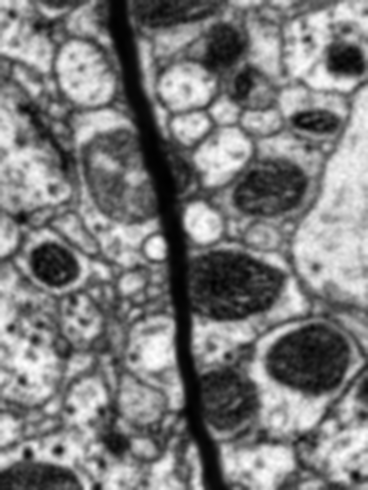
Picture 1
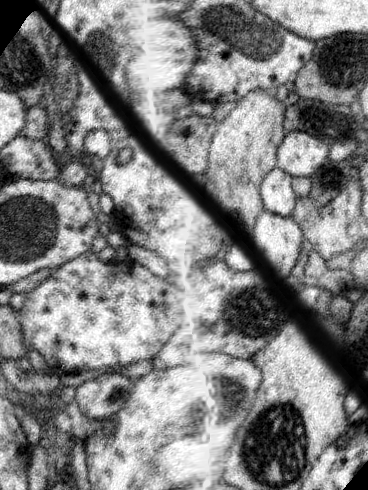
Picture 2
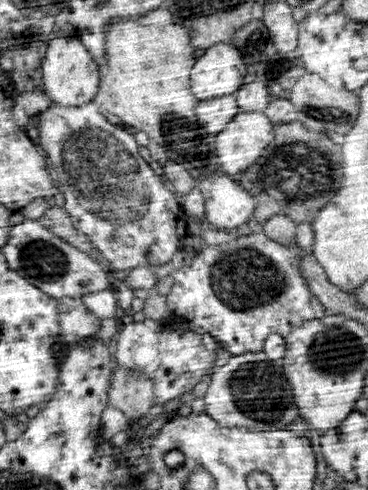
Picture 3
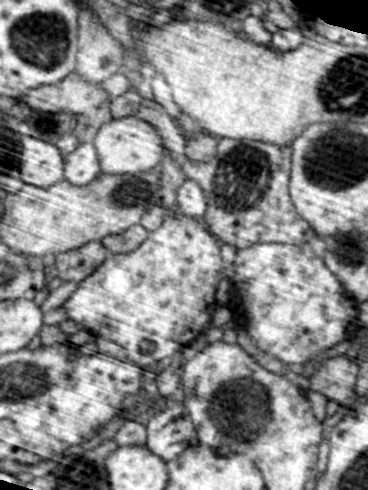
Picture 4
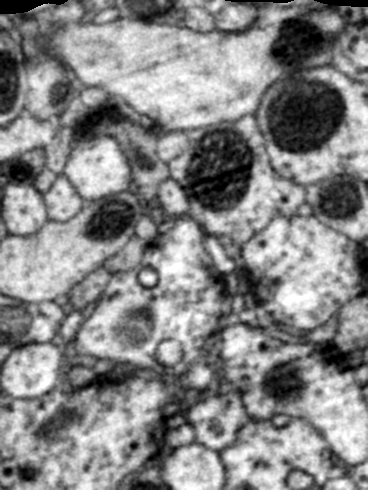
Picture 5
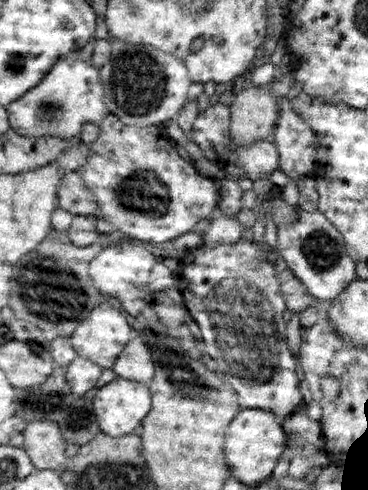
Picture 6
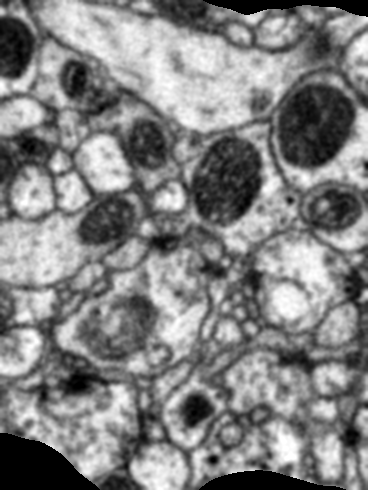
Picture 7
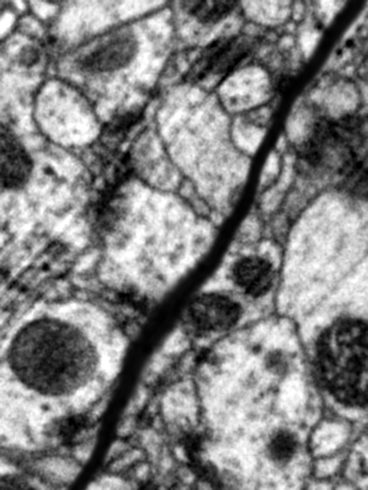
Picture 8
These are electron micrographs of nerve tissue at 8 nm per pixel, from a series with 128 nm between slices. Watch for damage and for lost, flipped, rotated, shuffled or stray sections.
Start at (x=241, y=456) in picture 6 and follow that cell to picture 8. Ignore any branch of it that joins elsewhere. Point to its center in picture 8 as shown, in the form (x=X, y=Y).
(x=65, y=115)

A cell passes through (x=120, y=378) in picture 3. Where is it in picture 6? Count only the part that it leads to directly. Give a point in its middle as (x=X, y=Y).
(x=251, y=115)

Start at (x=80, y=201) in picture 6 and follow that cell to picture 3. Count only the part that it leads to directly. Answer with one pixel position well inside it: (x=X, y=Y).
(x=335, y=302)

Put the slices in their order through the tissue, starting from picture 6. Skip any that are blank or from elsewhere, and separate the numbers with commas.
6, 3, 1, 7, 5, 4, 2, 8

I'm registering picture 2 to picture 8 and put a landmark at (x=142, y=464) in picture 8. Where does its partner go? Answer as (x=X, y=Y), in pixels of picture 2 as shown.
(x=36, y=413)

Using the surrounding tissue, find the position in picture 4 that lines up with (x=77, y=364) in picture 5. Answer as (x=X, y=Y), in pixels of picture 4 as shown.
(x=49, y=329)

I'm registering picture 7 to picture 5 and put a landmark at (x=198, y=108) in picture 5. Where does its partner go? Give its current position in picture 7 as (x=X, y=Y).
(x=217, y=117)

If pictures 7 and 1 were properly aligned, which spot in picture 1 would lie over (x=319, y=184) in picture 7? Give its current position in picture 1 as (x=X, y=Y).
(x=241, y=383)

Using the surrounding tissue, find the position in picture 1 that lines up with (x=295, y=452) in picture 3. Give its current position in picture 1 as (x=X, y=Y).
(x=266, y=456)

